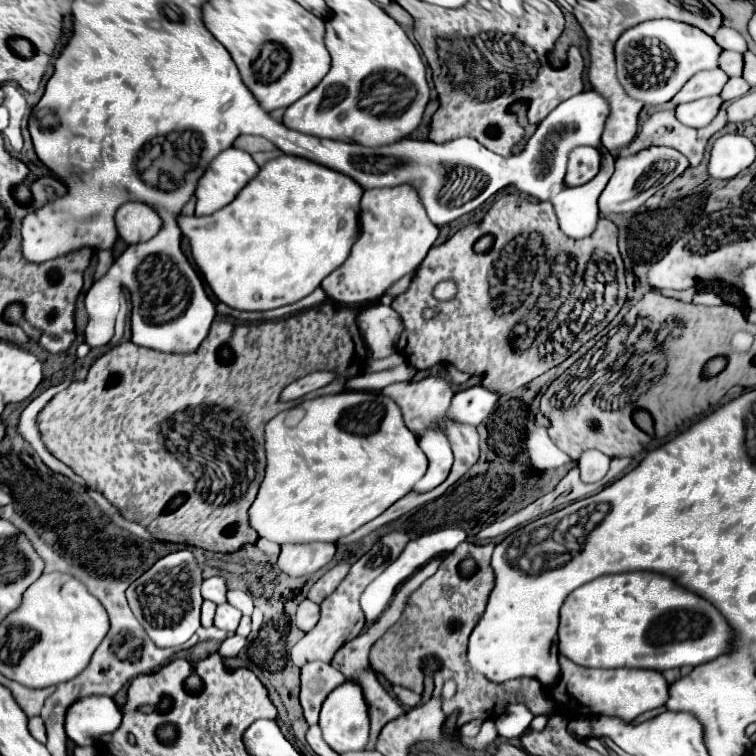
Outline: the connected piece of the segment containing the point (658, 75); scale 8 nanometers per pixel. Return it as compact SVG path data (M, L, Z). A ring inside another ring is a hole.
M652 20L642 22L622 34L616 40L616 64L618 80L628 92L628 96L644 104L664 104L670 102L696 72L718 68L718 58L722 48L712 36L696 26L674 22L674 20Z

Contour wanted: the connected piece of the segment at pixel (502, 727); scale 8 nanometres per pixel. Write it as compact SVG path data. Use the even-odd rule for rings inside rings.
M512 704L508 706L508 714L498 716L494 722L500 736L518 738L522 732L528 730L528 724L532 722L532 712L524 704Z

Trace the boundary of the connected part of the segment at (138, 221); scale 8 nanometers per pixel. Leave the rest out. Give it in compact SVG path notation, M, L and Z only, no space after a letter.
M126 202L116 212L118 234L126 244L146 242L156 236L162 228L160 216L140 202Z

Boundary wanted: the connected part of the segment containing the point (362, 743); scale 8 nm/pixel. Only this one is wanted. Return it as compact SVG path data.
M346 680L340 688L334 688L330 696L324 700L320 710L320 728L324 740L336 752L350 752L350 750L366 750L370 740L370 718L368 718L368 704L364 700L364 692L360 684Z

